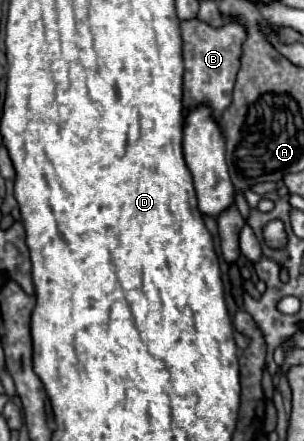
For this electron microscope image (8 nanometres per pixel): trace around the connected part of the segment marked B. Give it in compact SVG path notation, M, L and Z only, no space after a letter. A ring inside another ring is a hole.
M191 19L181 21L181 33L183 33L183 61L185 61L185 75L183 75L185 113L199 103L209 103L213 107L215 119L221 119L221 113L231 105L231 91L239 71L241 45L247 37L247 31L237 23L225 23L221 29L213 29L199 19Z

